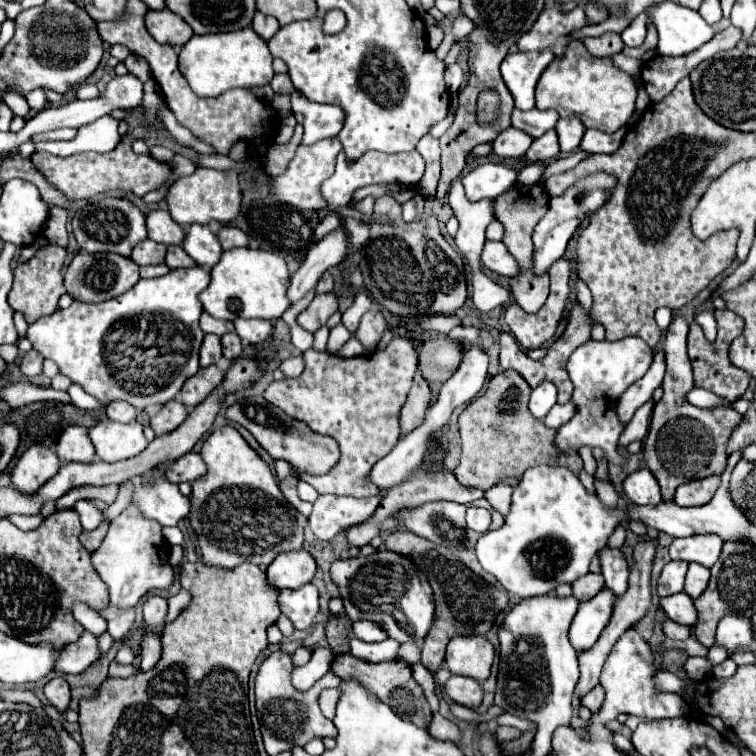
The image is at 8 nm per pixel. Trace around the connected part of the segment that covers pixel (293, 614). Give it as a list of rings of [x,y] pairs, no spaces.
[[[307,583],[301,589],[281,589],[279,609],[291,619],[295,629],[309,629],[319,613],[317,587],[313,583]]]

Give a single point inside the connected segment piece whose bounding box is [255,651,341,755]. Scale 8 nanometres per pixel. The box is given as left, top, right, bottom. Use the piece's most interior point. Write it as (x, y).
(288, 717)

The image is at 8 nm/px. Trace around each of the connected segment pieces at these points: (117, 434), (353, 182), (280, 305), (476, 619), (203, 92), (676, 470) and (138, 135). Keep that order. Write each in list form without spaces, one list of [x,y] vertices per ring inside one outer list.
[[[107,419],[89,429],[89,437],[95,445],[97,457],[107,463],[129,459],[147,447],[143,425],[139,421],[117,423]]]
[[[369,151],[361,159],[357,159],[351,167],[345,163],[345,155],[339,155],[335,175],[325,179],[325,183],[321,183],[321,195],[329,205],[349,205],[353,201],[353,191],[357,187],[373,185],[373,183],[391,183],[391,181],[405,183],[405,185],[415,185],[415,183],[419,183],[421,175],[423,175],[423,169],[425,169],[425,161],[421,159],[421,155],[417,151],[395,153],[395,155]]]
[[[229,249],[223,251],[217,267],[211,269],[211,283],[209,287],[199,295],[203,309],[217,317],[233,321],[237,317],[259,317],[259,319],[279,319],[285,309],[289,307],[286,291],[289,285],[290,275],[283,257],[271,251],[263,249]]]
[[[395,531],[387,537],[385,547],[389,551],[395,551],[399,555],[409,557],[417,569],[421,569],[427,579],[431,581],[433,593],[435,593],[435,619],[433,625],[425,637],[423,649],[421,649],[421,663],[429,671],[437,671],[443,657],[445,657],[445,647],[449,639],[455,635],[485,635],[491,625],[495,623],[495,617],[507,607],[509,595],[507,591],[499,591],[497,587],[485,583],[477,575],[473,575],[457,557],[451,555],[449,549],[435,545],[411,531]]]
[[[239,29],[233,33],[211,33],[193,35],[179,53],[179,69],[187,79],[189,87],[201,97],[217,97],[233,87],[257,87],[267,85],[273,79],[271,53],[267,43],[251,29]]]
[[[675,317],[665,333],[665,379],[663,397],[655,403],[649,433],[645,437],[643,453],[645,465],[657,477],[663,501],[671,501],[675,489],[683,483],[705,479],[709,475],[723,475],[727,469],[727,443],[743,415],[735,409],[695,409],[685,395],[694,388],[692,366],[687,357],[687,329],[683,317]]]
[[[135,127],[121,139],[121,143],[111,153],[77,153],[77,155],[69,155],[69,157],[57,157],[57,155],[51,155],[45,151],[35,151],[31,155],[31,161],[53,187],[57,187],[59,191],[65,193],[65,197],[69,201],[91,199],[95,195],[115,191],[115,189],[125,189],[125,191],[131,191],[137,197],[141,197],[149,191],[163,187],[169,181],[169,177],[173,175],[173,169],[169,167],[169,163],[155,161],[151,155],[133,153],[131,143],[135,139],[145,139],[145,133],[147,133],[145,127]]]

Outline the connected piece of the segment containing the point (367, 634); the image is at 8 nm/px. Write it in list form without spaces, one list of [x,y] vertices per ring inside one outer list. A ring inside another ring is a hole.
[[[355,621],[353,623],[353,635],[361,641],[371,641],[371,643],[387,639],[387,631],[373,621]]]

